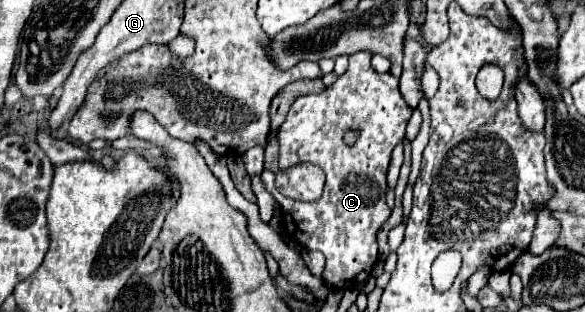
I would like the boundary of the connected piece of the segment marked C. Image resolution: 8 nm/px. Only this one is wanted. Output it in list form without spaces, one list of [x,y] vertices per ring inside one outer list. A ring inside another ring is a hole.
[[[368,51],[350,55],[348,71],[332,87],[324,89],[324,93],[300,97],[278,129],[278,167],[294,167],[294,161],[318,165],[326,173],[322,197],[310,203],[292,201],[276,189],[276,175],[272,171],[262,173],[262,181],[280,205],[284,221],[292,221],[294,225],[290,237],[306,249],[324,253],[326,269],[322,279],[338,289],[366,281],[378,261],[376,233],[390,217],[390,207],[386,205],[390,153],[404,139],[412,115],[412,109],[400,95],[398,79],[388,73],[376,73],[370,67],[370,59],[372,53]],[[350,127],[360,131],[354,147],[342,143],[342,133]]]

